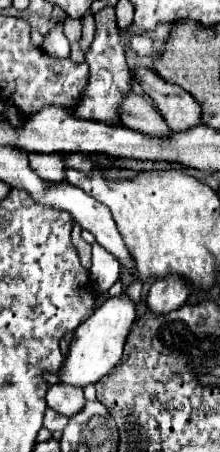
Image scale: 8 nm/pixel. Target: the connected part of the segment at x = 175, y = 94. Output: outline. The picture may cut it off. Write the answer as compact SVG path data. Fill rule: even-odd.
M144 66L134 68L132 74L142 84L144 92L152 96L158 112L164 116L166 124L174 128L174 132L202 124L202 104L198 104L198 100L194 100L184 88L162 80L154 70Z

